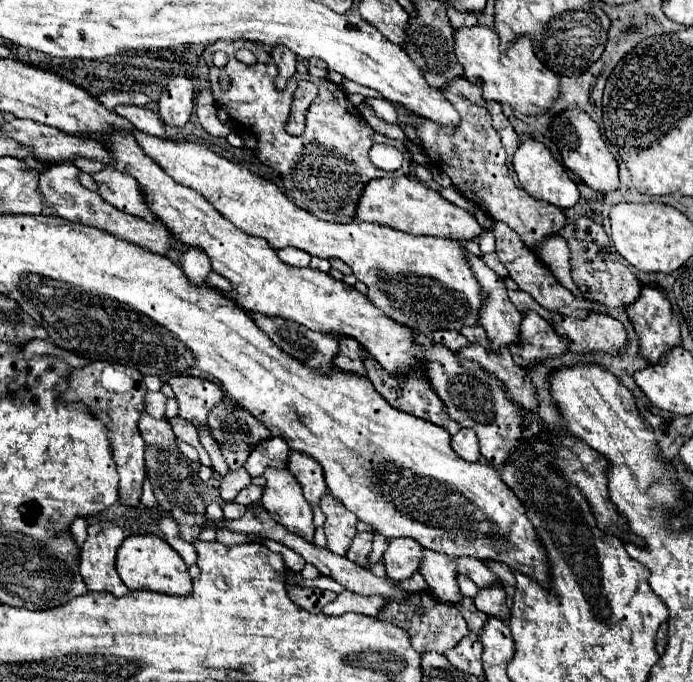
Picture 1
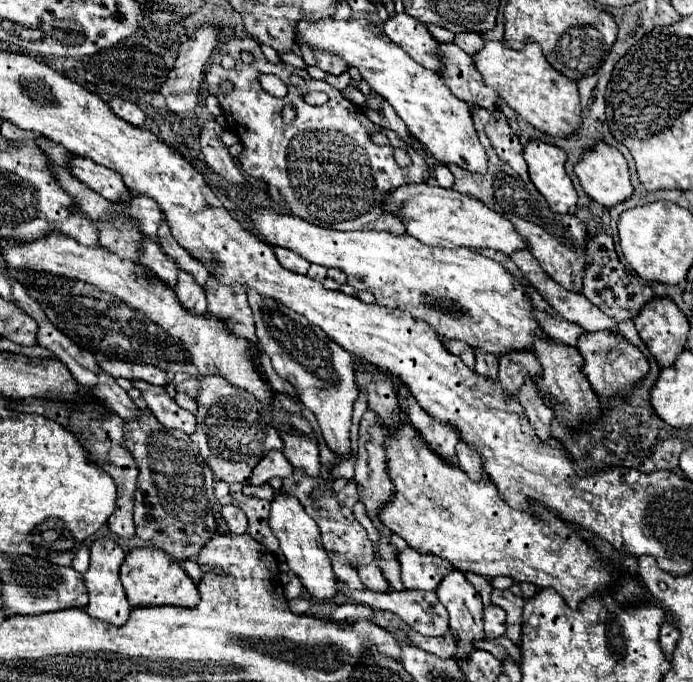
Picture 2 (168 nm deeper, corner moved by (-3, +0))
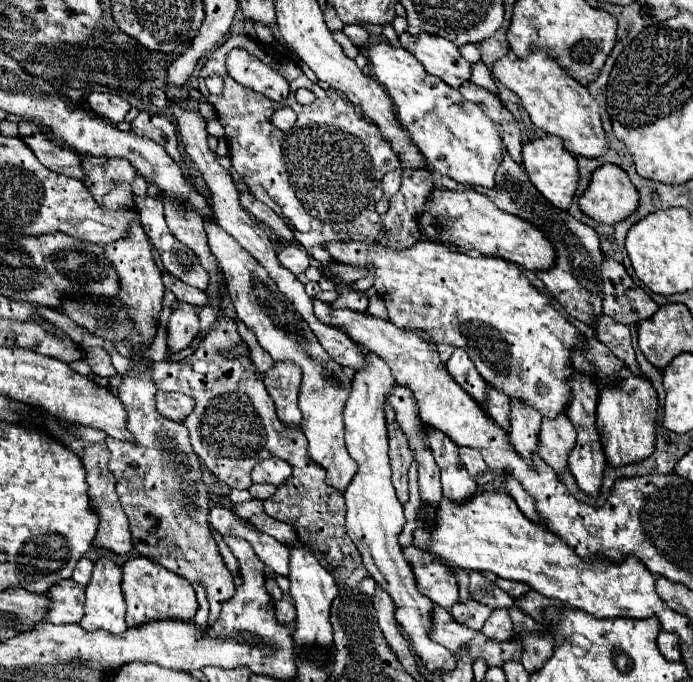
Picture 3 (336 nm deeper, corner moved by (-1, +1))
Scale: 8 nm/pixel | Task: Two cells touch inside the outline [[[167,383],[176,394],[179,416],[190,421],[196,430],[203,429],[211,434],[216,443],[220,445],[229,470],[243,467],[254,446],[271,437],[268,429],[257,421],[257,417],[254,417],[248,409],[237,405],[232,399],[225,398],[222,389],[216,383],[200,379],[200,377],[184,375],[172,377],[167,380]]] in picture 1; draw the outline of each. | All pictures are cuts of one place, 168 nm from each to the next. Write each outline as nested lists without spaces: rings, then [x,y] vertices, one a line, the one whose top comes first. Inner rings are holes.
[[[184,375],[172,377],[167,383],[176,394],[179,416],[190,421],[196,430],[203,429],[211,434],[208,416],[224,401],[222,389],[207,379]]]
[[[224,398],[211,411],[208,425],[212,428],[211,436],[220,445],[229,470],[243,467],[254,446],[271,437],[268,429],[257,421],[257,417],[229,398]]]

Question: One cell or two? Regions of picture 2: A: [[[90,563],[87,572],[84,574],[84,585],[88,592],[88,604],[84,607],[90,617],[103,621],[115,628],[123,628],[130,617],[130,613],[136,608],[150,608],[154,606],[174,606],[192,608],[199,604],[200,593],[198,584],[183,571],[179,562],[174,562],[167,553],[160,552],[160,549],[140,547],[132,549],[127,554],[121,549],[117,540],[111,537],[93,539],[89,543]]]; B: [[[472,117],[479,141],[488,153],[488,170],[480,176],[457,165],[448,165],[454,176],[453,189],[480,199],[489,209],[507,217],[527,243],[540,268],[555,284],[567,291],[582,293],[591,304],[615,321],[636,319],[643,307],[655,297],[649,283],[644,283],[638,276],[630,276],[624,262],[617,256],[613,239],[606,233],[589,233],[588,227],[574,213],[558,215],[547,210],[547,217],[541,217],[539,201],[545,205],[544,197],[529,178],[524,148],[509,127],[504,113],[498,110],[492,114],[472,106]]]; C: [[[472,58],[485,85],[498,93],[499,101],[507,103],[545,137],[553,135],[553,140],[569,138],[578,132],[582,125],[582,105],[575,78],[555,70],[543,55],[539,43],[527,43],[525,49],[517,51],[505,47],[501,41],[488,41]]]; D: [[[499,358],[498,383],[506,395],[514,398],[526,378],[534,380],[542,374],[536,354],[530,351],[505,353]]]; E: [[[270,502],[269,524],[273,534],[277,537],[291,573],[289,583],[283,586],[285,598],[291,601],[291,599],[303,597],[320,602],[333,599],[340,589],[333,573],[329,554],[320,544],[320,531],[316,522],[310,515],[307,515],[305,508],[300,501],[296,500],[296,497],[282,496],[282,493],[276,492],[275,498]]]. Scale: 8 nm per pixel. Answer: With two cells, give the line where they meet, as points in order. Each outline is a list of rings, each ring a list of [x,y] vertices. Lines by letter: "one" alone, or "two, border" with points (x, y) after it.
A: two, border (126, 554), (119, 568), (119, 580), (127, 603), (132, 609)
B: two, border (589, 233), (584, 252), (585, 265), (582, 276), (582, 292)
C: one
D: one
E: two, border (291, 575), (293, 574), (297, 577), (310, 598)

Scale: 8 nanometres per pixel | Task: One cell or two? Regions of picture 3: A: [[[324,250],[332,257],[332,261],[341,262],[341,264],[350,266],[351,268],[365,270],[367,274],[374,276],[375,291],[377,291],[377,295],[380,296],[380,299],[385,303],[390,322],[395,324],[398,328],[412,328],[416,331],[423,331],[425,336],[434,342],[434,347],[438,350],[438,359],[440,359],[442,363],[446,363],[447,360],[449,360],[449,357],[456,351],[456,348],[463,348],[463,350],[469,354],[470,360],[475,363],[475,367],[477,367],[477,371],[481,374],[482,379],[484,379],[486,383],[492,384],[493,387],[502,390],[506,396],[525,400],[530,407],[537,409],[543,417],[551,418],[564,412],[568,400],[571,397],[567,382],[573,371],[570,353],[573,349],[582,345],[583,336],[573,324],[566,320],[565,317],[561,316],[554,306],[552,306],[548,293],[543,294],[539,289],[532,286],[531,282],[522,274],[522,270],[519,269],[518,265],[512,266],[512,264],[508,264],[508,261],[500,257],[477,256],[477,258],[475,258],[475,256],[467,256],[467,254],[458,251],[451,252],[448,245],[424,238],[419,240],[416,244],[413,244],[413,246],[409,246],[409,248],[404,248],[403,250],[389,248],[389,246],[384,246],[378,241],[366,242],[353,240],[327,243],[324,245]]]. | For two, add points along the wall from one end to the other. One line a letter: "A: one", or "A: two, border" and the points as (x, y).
A: one

